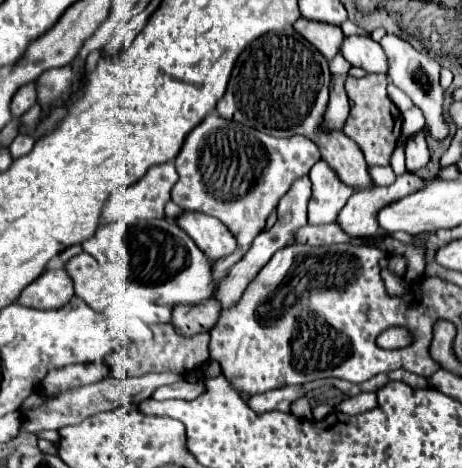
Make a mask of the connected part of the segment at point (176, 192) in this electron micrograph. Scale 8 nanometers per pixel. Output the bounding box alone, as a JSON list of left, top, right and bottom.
[171,112,319,274]

